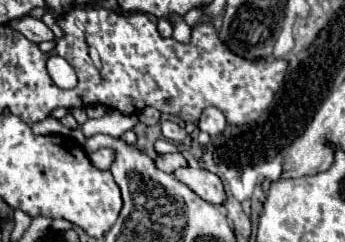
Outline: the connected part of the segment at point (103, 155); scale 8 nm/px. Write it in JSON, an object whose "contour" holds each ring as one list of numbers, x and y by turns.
{"contour":[[98,149,96,153,90,153,90,161,98,169,108,169,112,165,112,149]]}

